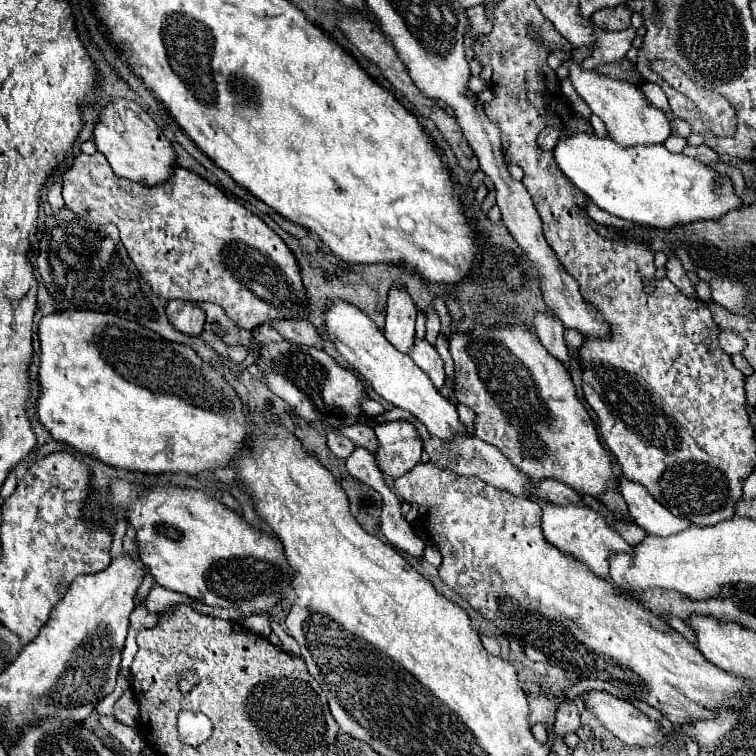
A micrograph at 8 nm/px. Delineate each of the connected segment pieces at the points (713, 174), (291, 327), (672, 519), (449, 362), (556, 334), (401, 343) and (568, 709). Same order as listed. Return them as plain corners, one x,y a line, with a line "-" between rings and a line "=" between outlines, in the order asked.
579,134
559,140
555,160
561,172
601,210
651,228
671,230
697,220
719,220
729,210
743,206
727,174
713,170
697,158
673,154
663,144
623,148
609,134
603,138
=
283,320
283,322
273,322
273,328
289,342
303,344
303,346
315,346
323,348
323,340
317,332
317,328
307,322
307,320
=
621,480
619,488
621,488
621,494
623,494
623,498
625,498
627,506
629,506
631,518
641,528
645,528
649,534
665,538
665,536
677,534
677,532
681,532
681,530
691,526
689,520
683,520
683,518
671,514
665,506
661,506
647,492
647,488
643,488
641,484
635,484
635,482
629,482
629,480
=
439,336
439,338
437,338
435,350
439,352
439,356
441,356
441,358
443,358
443,362
445,362
447,378
453,378
453,358
451,358
451,354
449,354
449,342
447,342
443,336
=
545,314
535,316
535,332
537,332
539,342
547,348
549,354
553,354
565,366
569,366
571,358
563,340
563,330
565,328
557,316
545,316
=
393,288
387,300
387,324
385,338
399,350
411,352
415,344
415,318
417,310
411,296
403,288
=
563,702
557,708
557,716
555,716
555,724
553,724
553,732
555,736
563,738
567,732
577,732
579,728
579,712
575,704

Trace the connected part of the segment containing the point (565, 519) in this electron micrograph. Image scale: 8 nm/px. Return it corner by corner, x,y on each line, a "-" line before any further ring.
543,504
543,534
547,538
547,542
555,548
559,548
561,552
565,552
567,556
573,556
577,562
585,564
595,576
599,578
609,578
609,556
625,552
631,554
633,548
607,524
607,520
603,518
603,514
591,510
591,508
583,508
577,504
569,504
569,506
557,506
557,504

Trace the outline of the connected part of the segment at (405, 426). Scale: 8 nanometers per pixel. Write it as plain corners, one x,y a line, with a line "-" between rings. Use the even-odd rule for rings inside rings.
381,422
375,424
375,434
379,438
379,450
375,458
385,474
399,478
403,472
409,472
421,460
423,440
419,438
419,432
413,422

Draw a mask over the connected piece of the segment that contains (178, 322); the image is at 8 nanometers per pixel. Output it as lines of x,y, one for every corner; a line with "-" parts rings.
171,300
167,304
167,318
169,322
187,336
199,336
205,324
205,312
197,308
195,302
185,300

